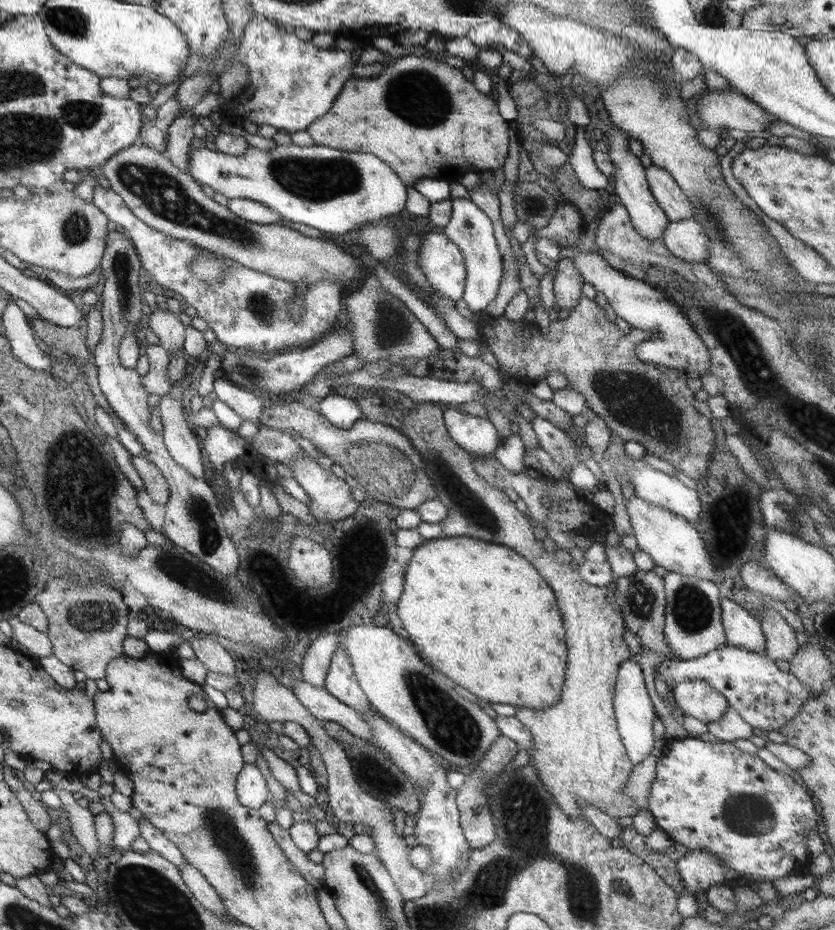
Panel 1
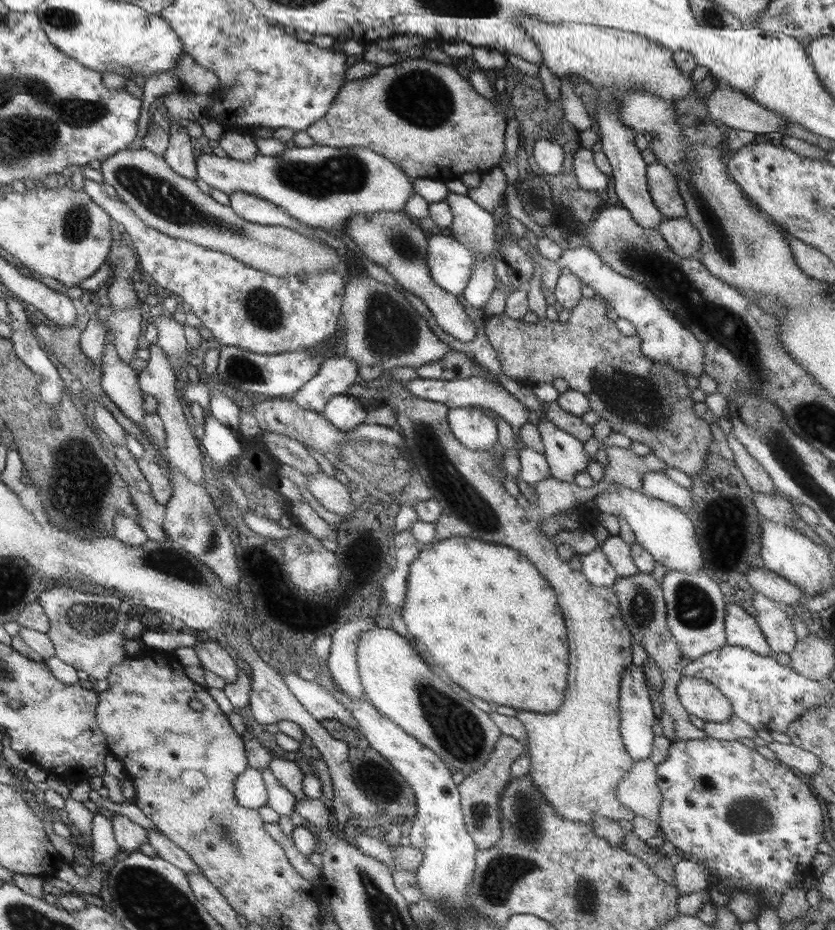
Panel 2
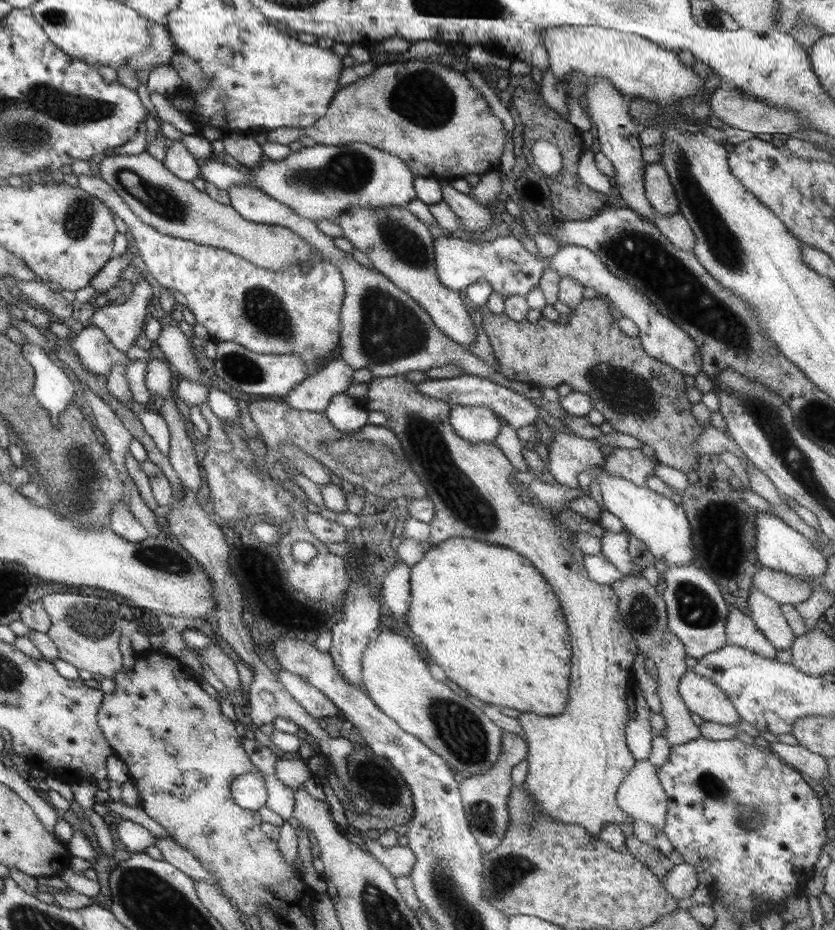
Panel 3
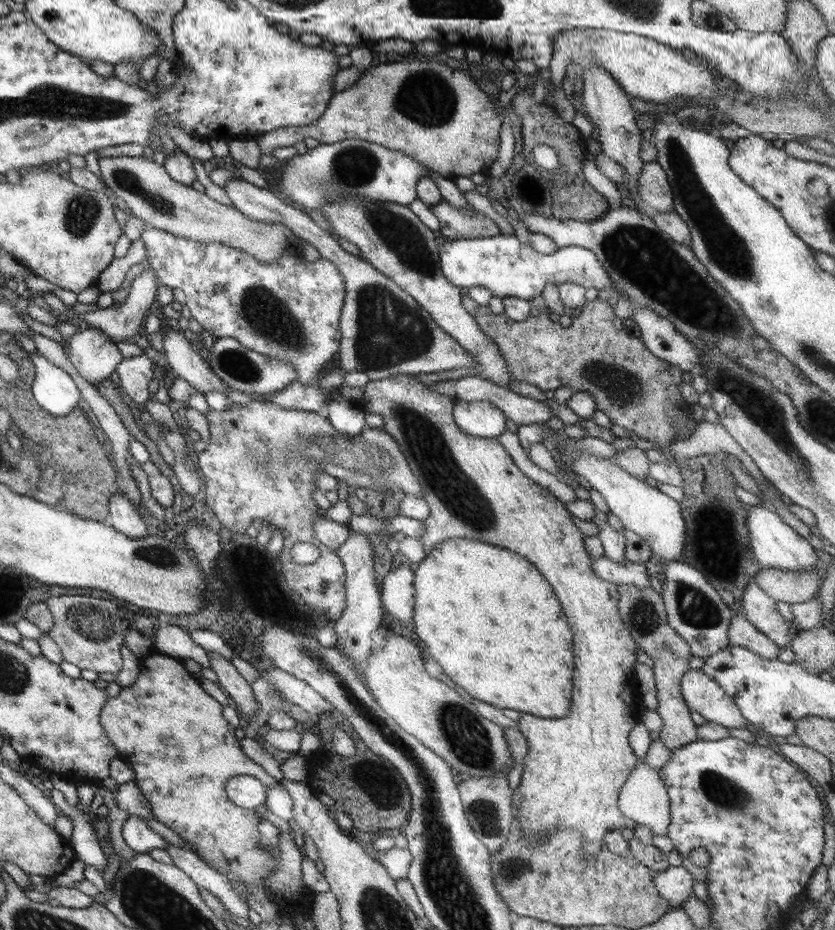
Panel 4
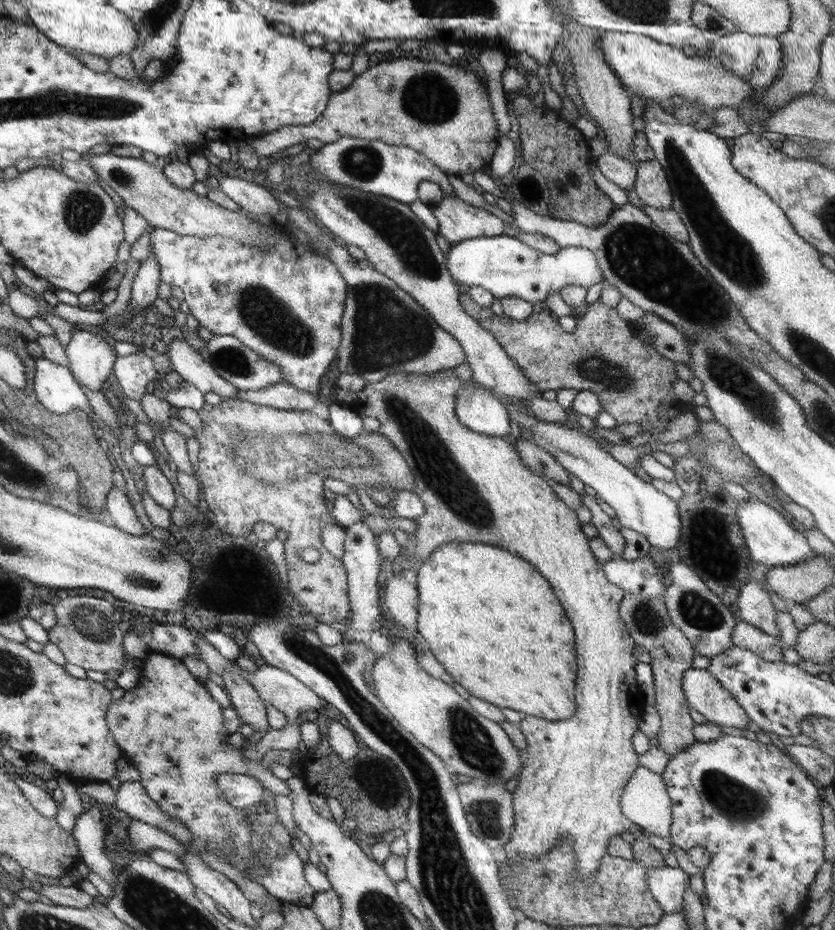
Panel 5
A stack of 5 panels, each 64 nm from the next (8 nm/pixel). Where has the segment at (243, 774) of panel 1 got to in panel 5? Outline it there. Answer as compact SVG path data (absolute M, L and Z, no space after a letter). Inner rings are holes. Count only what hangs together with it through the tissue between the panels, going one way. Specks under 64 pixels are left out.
M223 773L215 779L215 784L227 804L237 809L259 807L261 796L266 792L257 779L239 773Z

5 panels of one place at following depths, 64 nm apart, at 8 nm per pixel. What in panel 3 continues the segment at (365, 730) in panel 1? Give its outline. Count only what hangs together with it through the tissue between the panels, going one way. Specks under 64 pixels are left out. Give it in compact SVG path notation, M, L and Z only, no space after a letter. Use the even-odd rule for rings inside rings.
M281 669L276 673L277 680L289 692L291 698L299 703L305 712L314 719L329 716L342 716L341 710L311 684L307 684L300 676Z

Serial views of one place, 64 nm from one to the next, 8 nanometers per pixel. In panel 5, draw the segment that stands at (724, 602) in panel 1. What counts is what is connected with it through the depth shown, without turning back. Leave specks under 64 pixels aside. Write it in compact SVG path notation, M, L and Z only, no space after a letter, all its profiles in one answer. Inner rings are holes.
M740 618L735 620L731 630L731 644L745 648L766 661L781 661L781 650L784 647L780 640L775 639L743 622Z

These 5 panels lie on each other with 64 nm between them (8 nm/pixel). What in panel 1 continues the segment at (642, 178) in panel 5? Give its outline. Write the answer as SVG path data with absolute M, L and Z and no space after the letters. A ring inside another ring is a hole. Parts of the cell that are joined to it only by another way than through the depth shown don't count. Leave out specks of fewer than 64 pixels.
M653 164L645 169L645 178L657 206L671 222L692 218L689 199L673 180L671 175Z

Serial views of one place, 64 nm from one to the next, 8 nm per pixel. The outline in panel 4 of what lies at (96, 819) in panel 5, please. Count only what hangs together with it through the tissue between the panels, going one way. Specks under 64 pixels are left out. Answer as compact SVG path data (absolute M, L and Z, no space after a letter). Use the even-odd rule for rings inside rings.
M52 788L50 791L51 803L57 807L60 814L66 815L72 822L72 835L69 845L75 853L75 858L84 864L93 866L97 871L103 870L107 860L99 847L95 830L93 829L93 816L97 815L98 806L103 804L103 798L99 794L93 796L93 802L89 811L83 811L79 805L69 805L61 790Z

